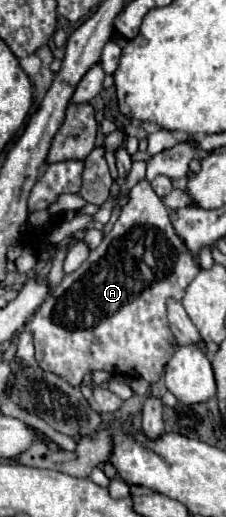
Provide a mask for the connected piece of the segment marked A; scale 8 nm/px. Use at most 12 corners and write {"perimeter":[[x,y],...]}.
{"perimeter":[[150,182],[26,326],[38,366],[154,384],[200,266]]}

